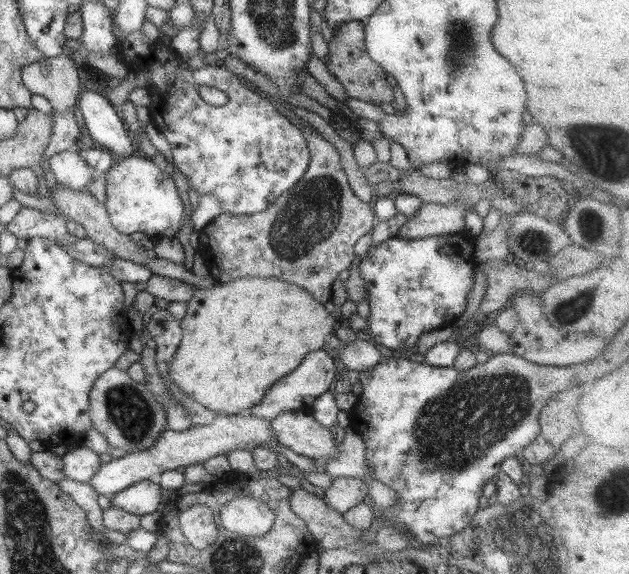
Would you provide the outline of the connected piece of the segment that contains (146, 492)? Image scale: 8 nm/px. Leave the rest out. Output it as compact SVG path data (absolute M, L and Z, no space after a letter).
M143 481L128 486L112 496L110 506L141 517L156 511L163 499L165 499L165 494L160 490L158 482Z

